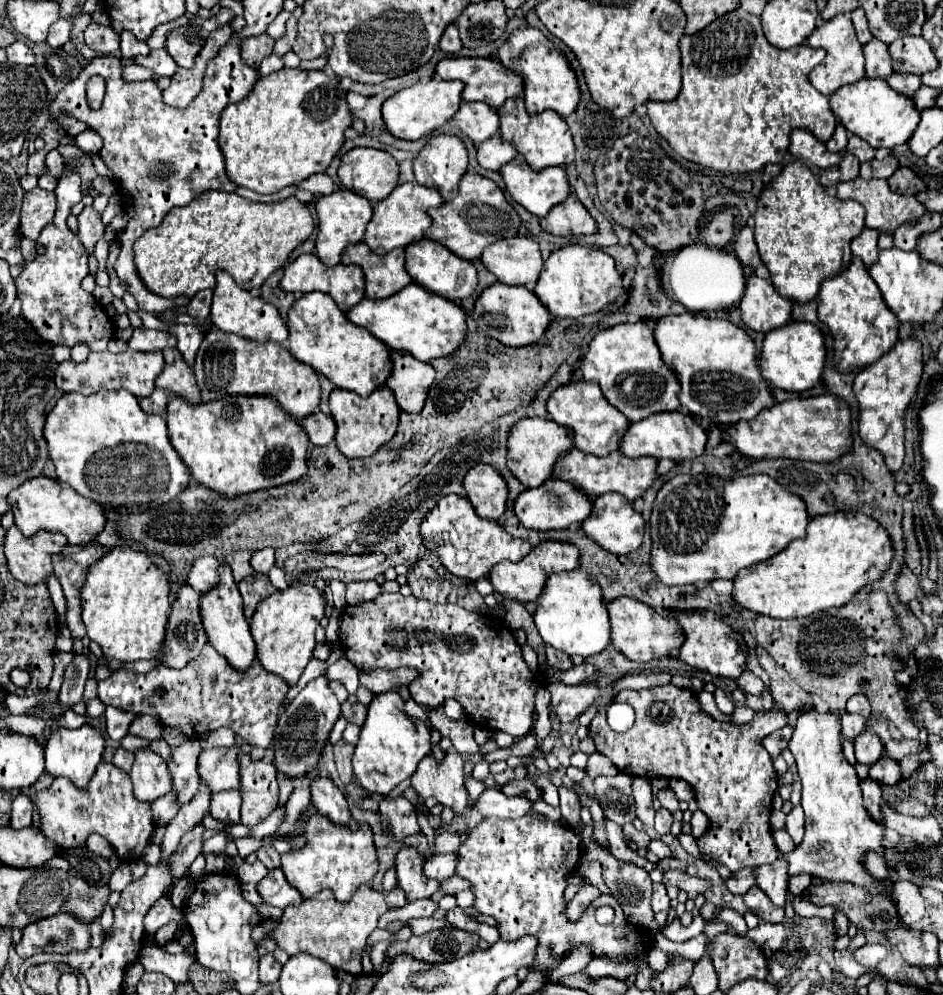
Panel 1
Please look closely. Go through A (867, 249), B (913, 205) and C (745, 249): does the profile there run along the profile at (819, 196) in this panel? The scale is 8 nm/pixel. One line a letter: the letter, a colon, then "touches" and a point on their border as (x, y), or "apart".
A: touches (852, 241)
B: touches (855, 201)
C: touches (757, 246)

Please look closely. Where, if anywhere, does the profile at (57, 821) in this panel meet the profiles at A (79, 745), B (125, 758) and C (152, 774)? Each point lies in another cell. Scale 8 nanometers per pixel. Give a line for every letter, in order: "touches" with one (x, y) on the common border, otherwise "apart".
A: touches (78, 785)
B: touches (119, 768)
C: touches (134, 793)

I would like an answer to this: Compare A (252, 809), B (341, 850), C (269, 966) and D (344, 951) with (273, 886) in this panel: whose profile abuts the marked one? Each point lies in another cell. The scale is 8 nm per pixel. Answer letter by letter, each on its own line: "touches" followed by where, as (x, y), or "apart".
A: apart
B: touches (291, 884)
C: apart
D: touches (294, 904)

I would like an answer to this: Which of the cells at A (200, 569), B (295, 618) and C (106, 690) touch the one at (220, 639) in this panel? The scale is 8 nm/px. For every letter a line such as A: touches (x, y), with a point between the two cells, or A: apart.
A: touches (218, 581)
B: touches (253, 639)
C: touches (227, 659)

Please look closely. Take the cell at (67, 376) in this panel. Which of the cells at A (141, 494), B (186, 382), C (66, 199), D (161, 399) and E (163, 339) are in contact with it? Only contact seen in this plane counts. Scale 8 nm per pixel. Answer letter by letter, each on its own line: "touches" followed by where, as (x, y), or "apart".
A: touches (102, 390)
B: touches (162, 368)
C: touches (98, 350)
D: touches (146, 395)
E: touches (145, 352)

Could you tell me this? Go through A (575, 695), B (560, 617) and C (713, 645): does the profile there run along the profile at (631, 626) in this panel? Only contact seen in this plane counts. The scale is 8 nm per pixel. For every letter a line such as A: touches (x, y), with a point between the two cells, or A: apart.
A: apart
B: touches (609, 621)
C: touches (682, 632)

